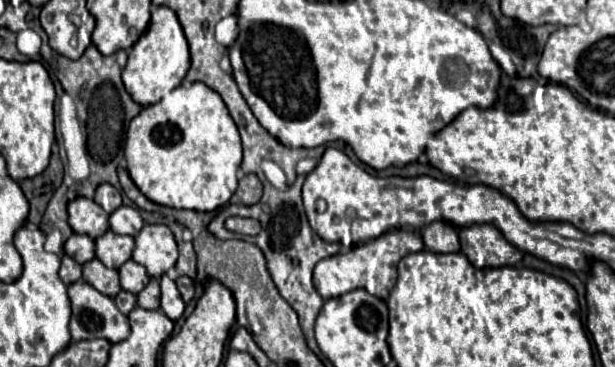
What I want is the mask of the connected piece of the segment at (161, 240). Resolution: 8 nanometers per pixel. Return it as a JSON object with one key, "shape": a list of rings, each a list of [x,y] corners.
{"shape":[[[143,225],[135,235],[133,259],[141,263],[149,277],[161,277],[177,261],[177,243],[167,225]]]}

